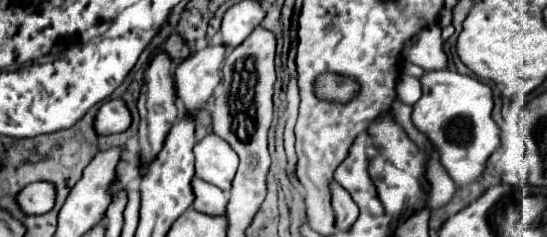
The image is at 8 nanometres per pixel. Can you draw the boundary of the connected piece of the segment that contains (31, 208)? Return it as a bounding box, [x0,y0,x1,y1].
[16,181,56,215]

